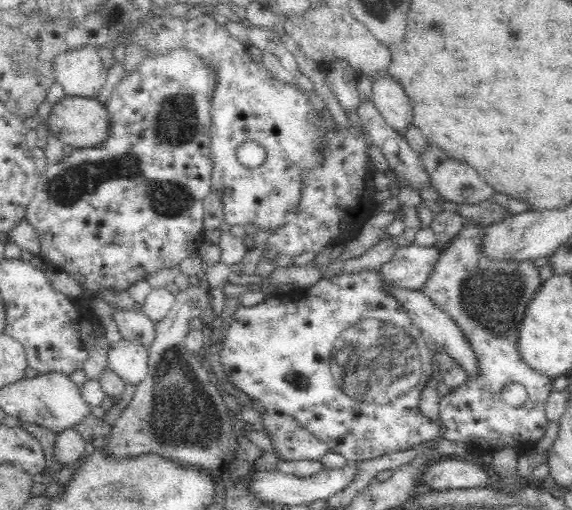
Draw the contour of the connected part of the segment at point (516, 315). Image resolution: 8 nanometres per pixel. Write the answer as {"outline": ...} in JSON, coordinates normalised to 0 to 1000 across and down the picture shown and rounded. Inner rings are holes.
{"outline":[[[811,431],[809,451],[804,451],[787,471],[778,490],[769,496],[760,522],[753,527],[750,541],[736,563],[740,576],[764,604],[781,612],[781,618],[802,639],[802,645],[820,667],[839,716],[837,737],[830,737],[830,743],[823,743],[820,737],[815,753],[769,780],[769,825],[781,835],[776,849],[778,861],[815,875],[816,886],[858,890],[879,876],[897,876],[911,894],[914,886],[934,878],[942,859],[953,851],[958,829],[953,822],[951,800],[963,771],[963,741],[956,741],[956,737],[934,729],[921,720],[921,714],[907,700],[907,680],[904,680],[906,637],[918,620],[916,608],[921,594],[941,571],[948,553],[942,551],[932,510],[865,514],[841,498],[836,475],[839,473],[839,451],[843,447],[844,441]],[[897,749],[907,749],[921,761],[925,782],[914,800],[893,800],[876,784],[874,771],[879,757]]]}

